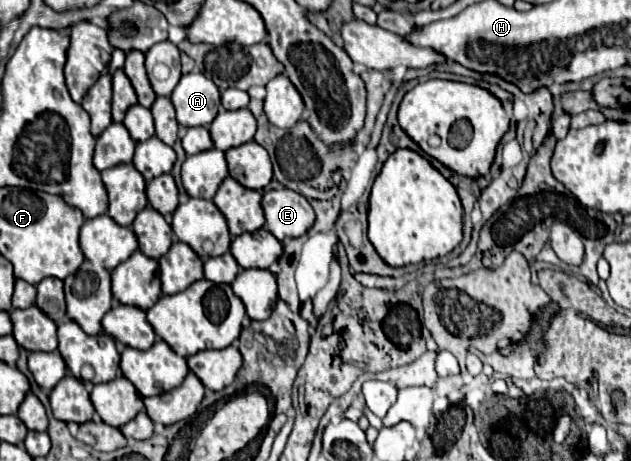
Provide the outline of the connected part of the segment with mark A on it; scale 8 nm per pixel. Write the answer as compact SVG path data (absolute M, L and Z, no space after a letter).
M202 73L182 75L170 99L176 109L176 119L184 127L210 125L220 107L218 87Z

